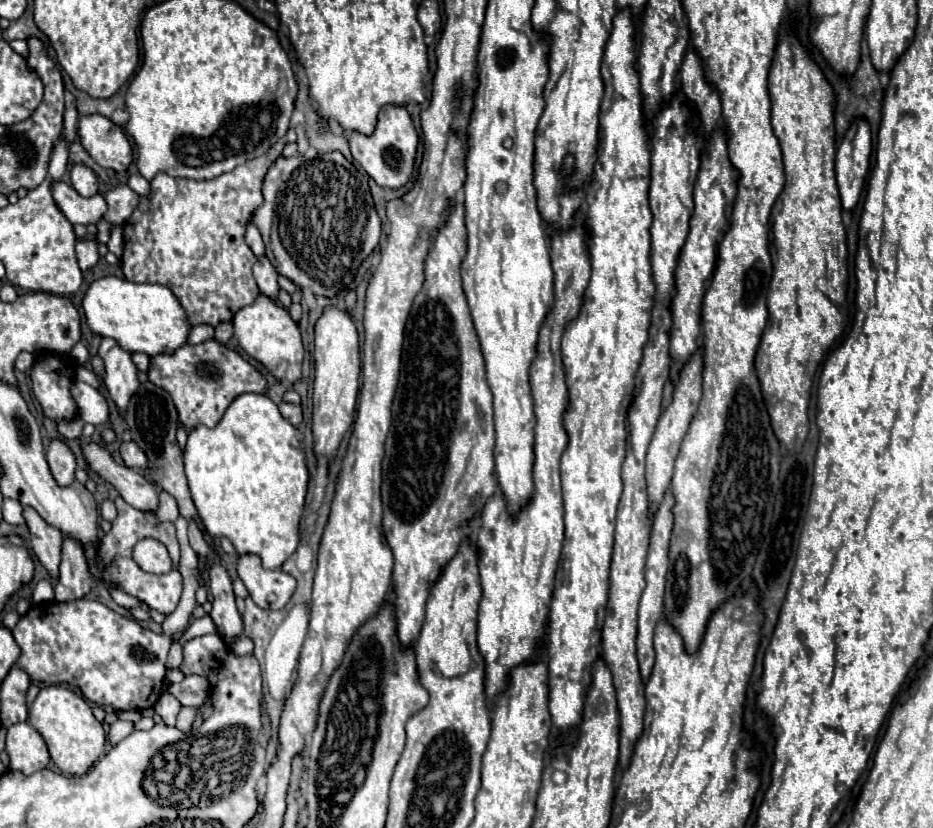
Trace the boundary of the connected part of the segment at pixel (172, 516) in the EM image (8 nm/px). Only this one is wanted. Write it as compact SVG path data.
M167 492L159 493L159 508L156 516L160 522L175 522L179 517L179 509L176 500Z

